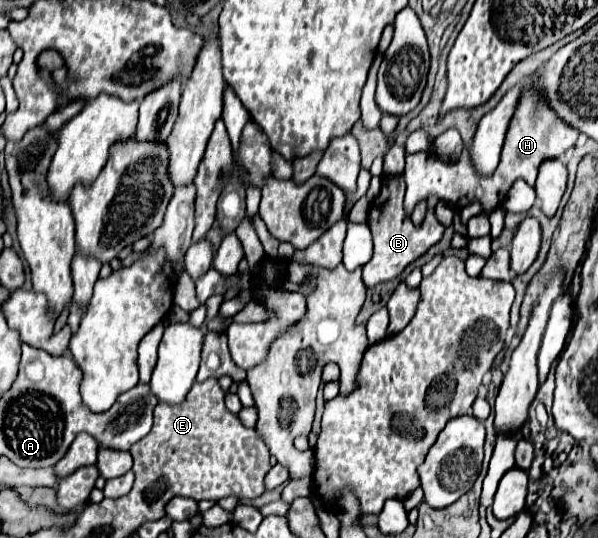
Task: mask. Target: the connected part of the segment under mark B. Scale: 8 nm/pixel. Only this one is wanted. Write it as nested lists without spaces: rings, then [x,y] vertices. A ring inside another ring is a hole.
[[[388,177],[382,185],[380,195],[372,201],[372,207],[380,209],[380,217],[378,217],[378,223],[374,223],[374,221],[370,223],[372,237],[374,237],[374,255],[364,265],[362,277],[364,277],[366,287],[374,287],[382,281],[390,281],[390,279],[398,277],[406,269],[406,265],[410,265],[414,259],[424,255],[434,243],[438,243],[442,239],[444,225],[436,219],[434,210],[427,210],[422,227],[414,227],[412,221],[404,213],[402,201],[404,201],[404,181],[402,181],[402,177]]]

